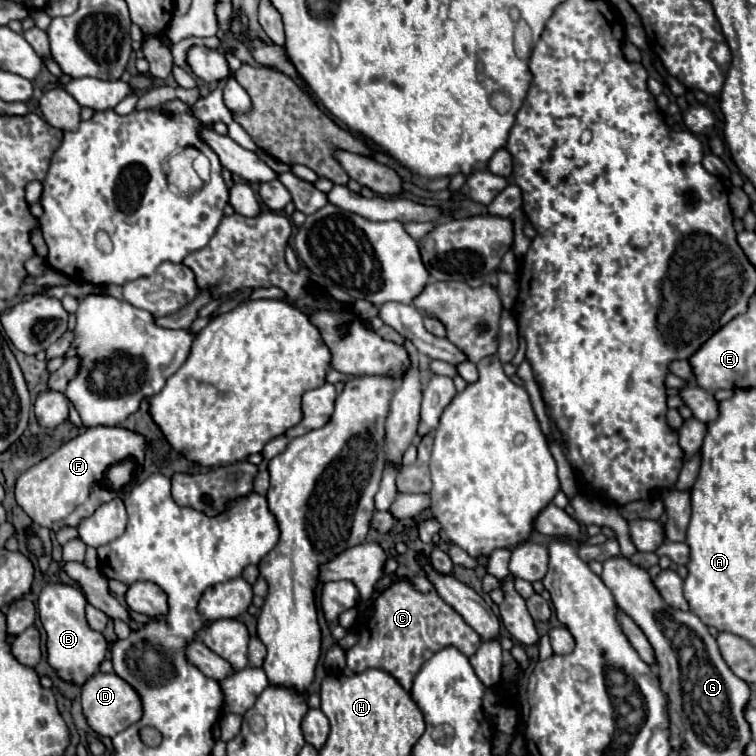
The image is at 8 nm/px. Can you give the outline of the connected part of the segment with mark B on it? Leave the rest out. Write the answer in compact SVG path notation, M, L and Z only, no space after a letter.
M47 584L39 596L37 612L47 632L47 662L57 676L71 684L85 684L107 656L107 640L103 634L93 632L85 620L87 600L81 590L67 584Z

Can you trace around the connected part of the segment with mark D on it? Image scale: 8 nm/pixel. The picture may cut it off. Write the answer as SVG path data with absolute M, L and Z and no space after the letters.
M97 672L83 686L83 690L81 690L81 708L83 708L83 714L87 718L87 724L97 734L107 736L107 738L117 736L125 728L129 728L131 724L141 720L141 700L139 700L137 692L133 692L133 688L129 688L129 684L125 684L125 680L121 680L113 672L111 674Z

